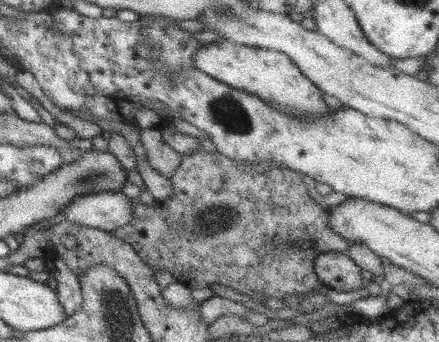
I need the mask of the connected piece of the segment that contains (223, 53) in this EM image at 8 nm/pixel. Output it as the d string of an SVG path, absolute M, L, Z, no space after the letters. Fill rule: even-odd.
M219 39L201 47L194 56L194 67L241 91L253 93L263 101L279 107L285 115L295 117L323 117L331 115L331 107L323 100L323 92L297 68L297 65L279 51L247 47L229 40Z

